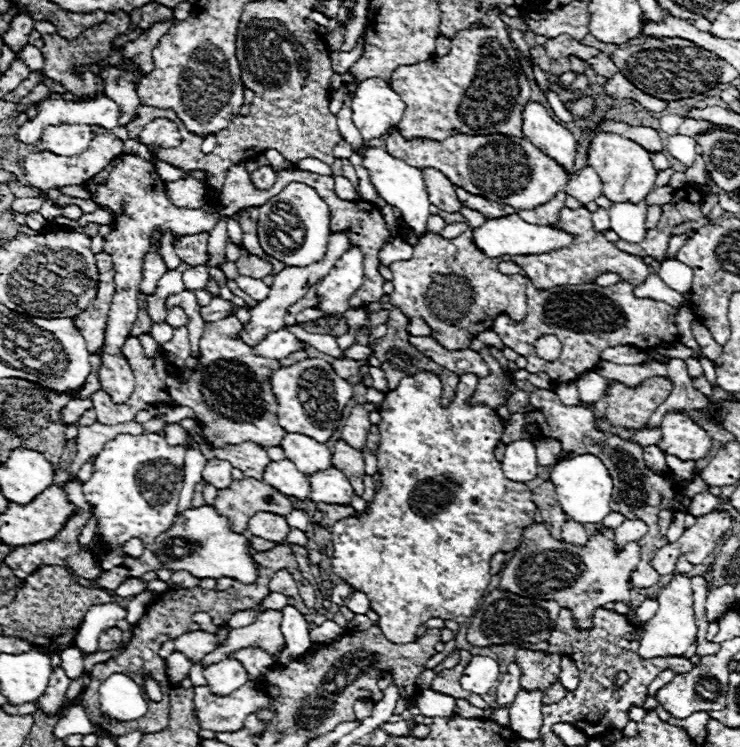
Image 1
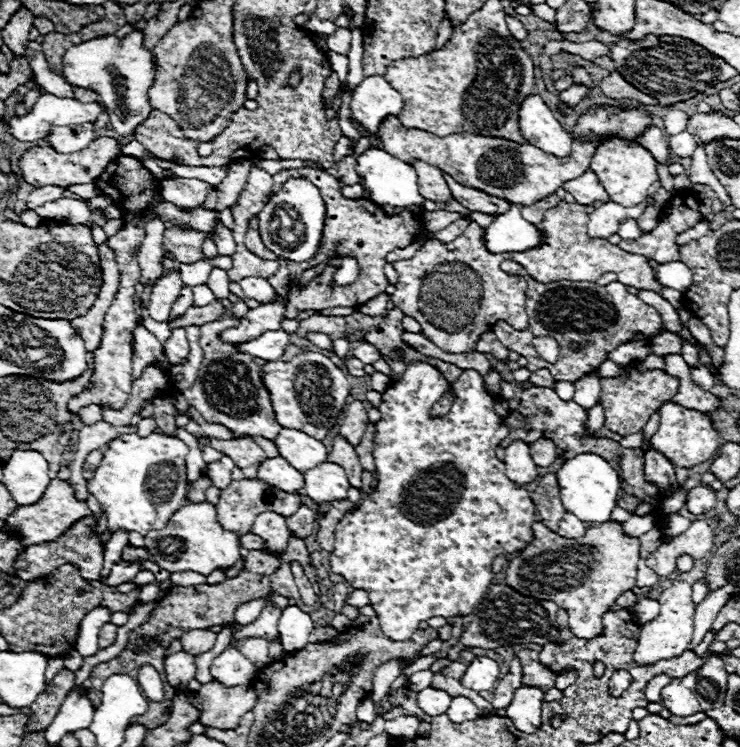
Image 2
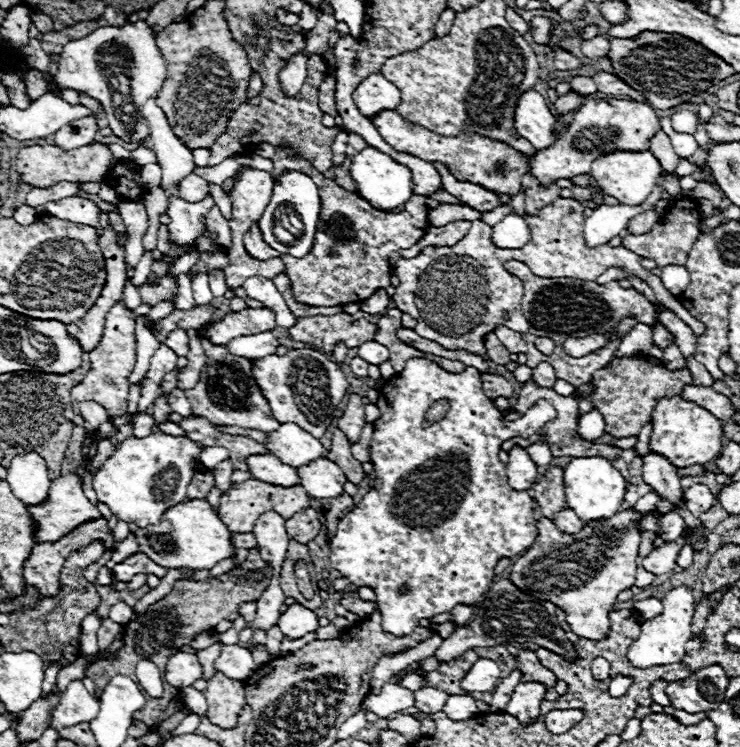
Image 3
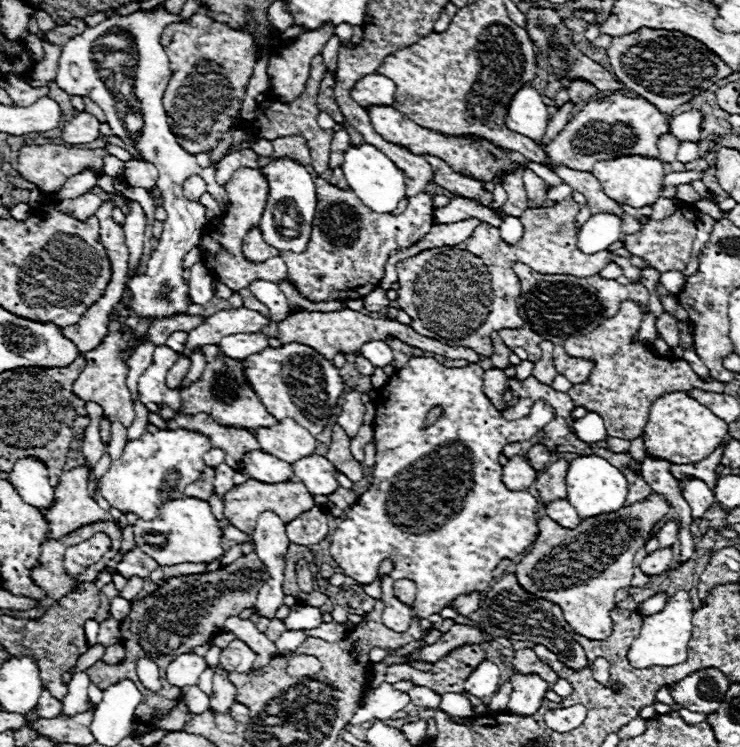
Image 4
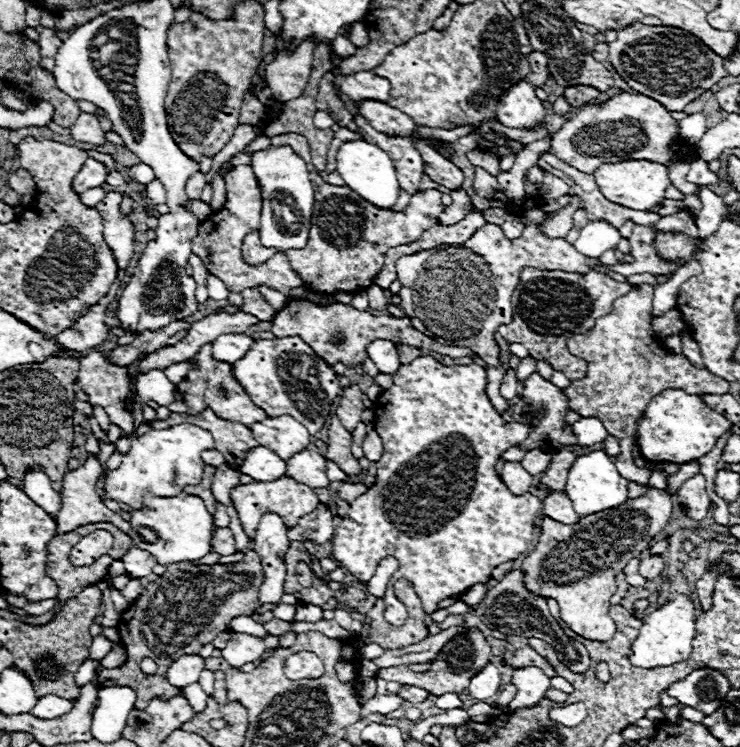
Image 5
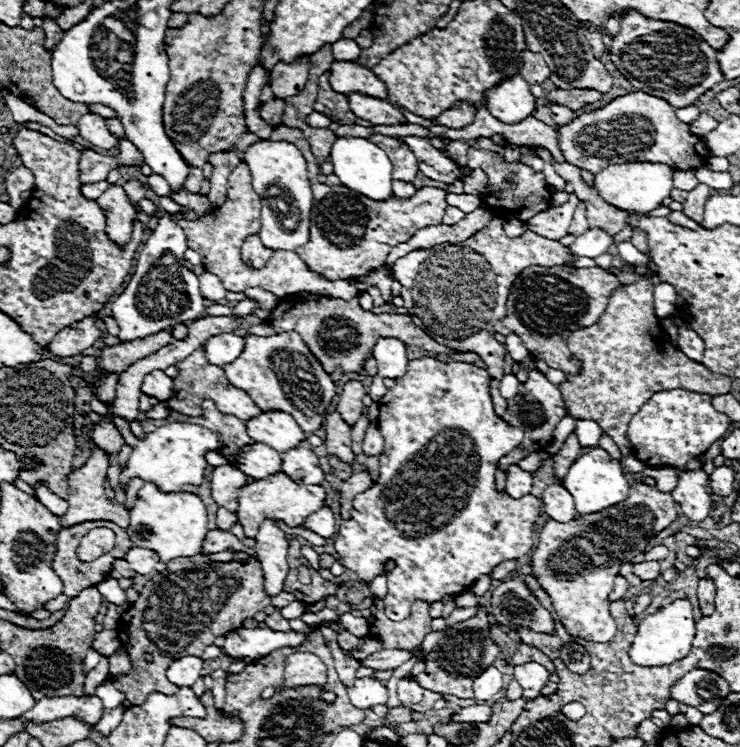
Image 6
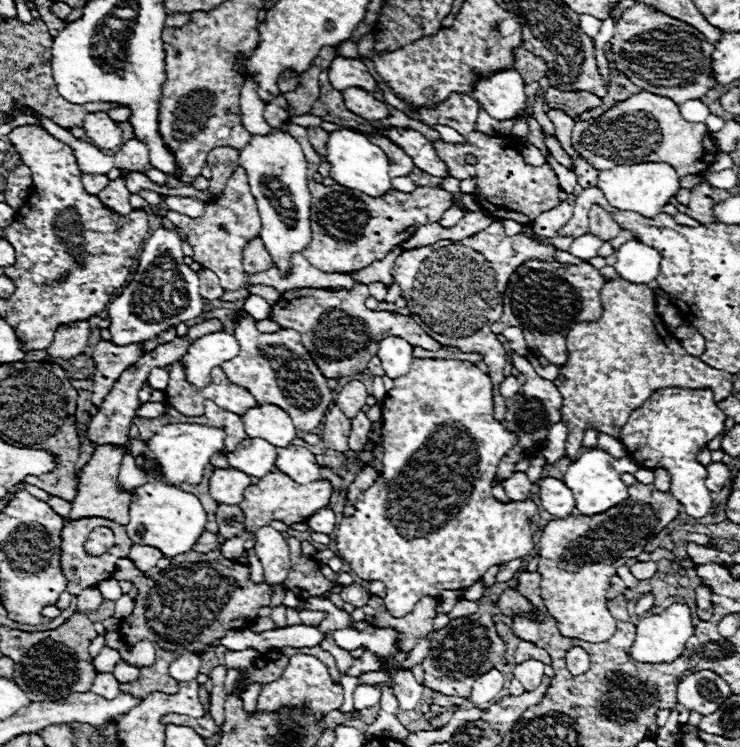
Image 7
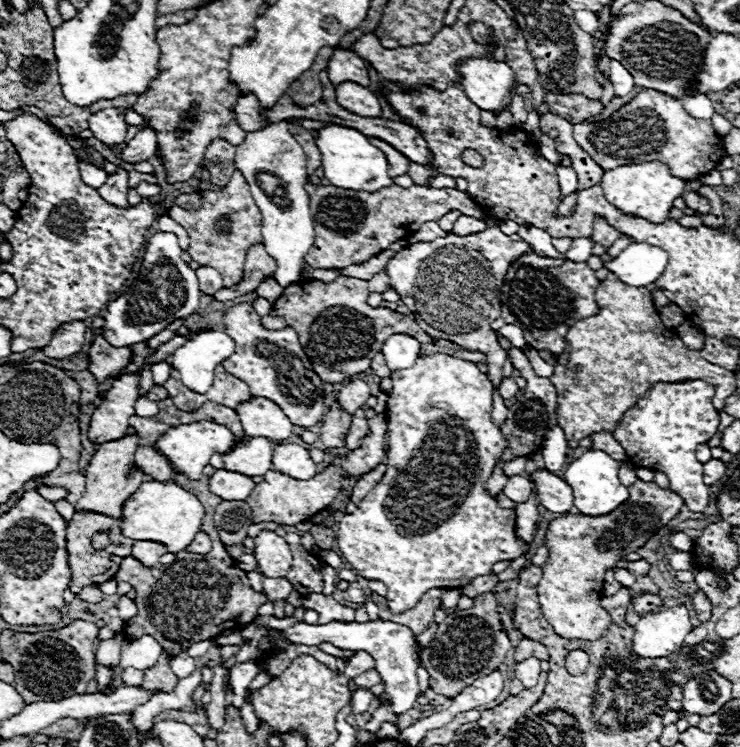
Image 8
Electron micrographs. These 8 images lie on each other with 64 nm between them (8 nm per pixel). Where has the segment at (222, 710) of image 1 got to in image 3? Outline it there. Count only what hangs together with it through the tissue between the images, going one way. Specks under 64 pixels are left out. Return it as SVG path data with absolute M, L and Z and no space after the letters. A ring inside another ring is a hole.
M216 672L210 678L208 690L204 694L208 702L206 716L210 718L210 722L214 722L216 726L224 730L236 727L238 712L242 706L246 706L242 686L226 678L222 672Z

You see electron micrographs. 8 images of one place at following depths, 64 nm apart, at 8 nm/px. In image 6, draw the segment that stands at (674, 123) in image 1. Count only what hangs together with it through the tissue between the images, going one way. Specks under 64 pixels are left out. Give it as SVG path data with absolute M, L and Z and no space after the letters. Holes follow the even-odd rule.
M704 112L696 122L692 122L692 132L694 134L700 134L700 136L706 136L708 132L716 130L716 126L718 126L718 122Z

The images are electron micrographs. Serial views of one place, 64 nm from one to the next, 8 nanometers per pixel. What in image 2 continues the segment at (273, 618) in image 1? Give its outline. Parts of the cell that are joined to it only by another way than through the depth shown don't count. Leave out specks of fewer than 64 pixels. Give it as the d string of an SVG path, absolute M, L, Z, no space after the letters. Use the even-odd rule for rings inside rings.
M272 604L264 606L260 616L252 624L248 624L248 626L240 628L240 632L236 632L236 640L246 640L246 638L252 638L252 636L262 636L266 640L276 638L280 614L282 614L282 610L278 606L272 606Z

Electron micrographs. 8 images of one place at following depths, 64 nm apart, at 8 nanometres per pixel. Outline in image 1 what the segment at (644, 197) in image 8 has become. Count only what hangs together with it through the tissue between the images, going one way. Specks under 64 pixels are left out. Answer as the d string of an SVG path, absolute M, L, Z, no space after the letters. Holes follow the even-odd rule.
M612 132L596 134L592 138L590 152L588 152L588 166L592 166L596 170L596 174L602 178L602 184L604 184L602 192L614 204L644 202L646 196L654 190L656 170L652 166L650 152L620 134L612 134Z

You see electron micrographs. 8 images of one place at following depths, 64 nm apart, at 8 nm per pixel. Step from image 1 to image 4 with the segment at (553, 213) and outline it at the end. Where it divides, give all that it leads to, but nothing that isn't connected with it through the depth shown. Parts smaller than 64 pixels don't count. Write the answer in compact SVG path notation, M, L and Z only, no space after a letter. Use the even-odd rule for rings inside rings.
M532 170L524 172L524 184L528 192L528 206L530 208L540 208L546 202L546 182L538 178Z

